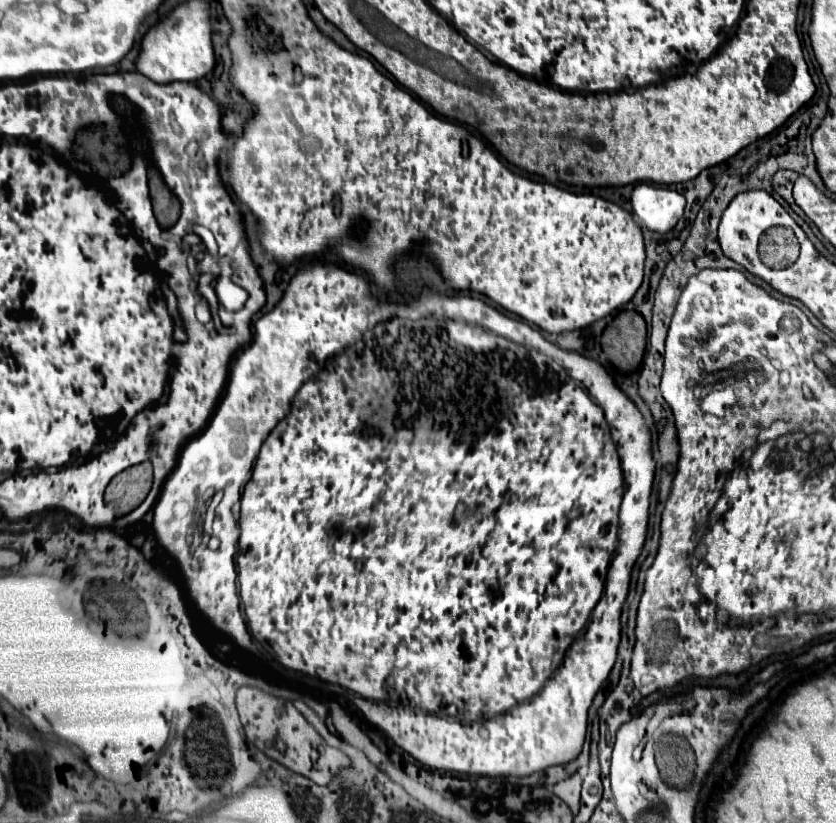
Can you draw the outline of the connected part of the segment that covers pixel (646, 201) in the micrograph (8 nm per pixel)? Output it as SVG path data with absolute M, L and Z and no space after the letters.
M637 184L631 192L633 214L653 232L669 232L685 210L685 196L655 184Z

